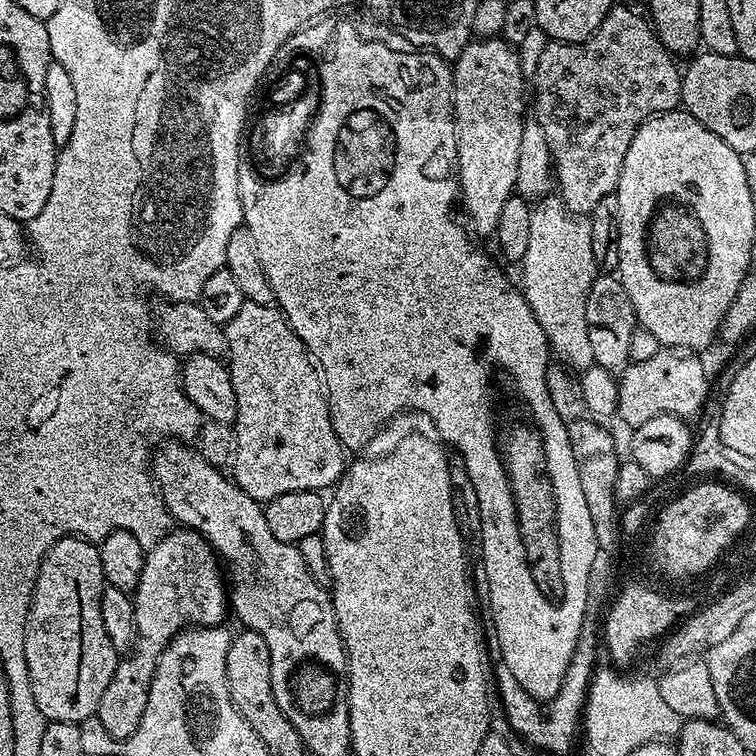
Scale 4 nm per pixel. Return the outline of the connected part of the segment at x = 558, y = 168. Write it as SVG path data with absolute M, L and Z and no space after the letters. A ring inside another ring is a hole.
M620 2L602 18L598 30L581 44L567 44L561 40L549 42L538 58L536 87L536 109L534 115L542 134L546 134L546 146L550 146L554 188L558 199L575 216L588 216L602 202L602 198L613 195L622 174L622 162L634 134L642 122L659 112L675 112L681 107L681 69L676 69L673 53L668 51L658 38L656 29L632 8Z

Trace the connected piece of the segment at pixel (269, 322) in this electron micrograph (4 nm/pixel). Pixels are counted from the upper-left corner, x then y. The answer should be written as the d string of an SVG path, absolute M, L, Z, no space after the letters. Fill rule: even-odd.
M246 302L242 306L242 310L238 310L238 314L234 314L234 318L230 318L230 322L223 325L223 329L228 373L230 374L230 382L234 386L234 398L238 398L238 414L236 415L234 425L236 451L230 465L231 479L246 494L250 494L250 498L261 502L278 498L278 494L290 494L298 490L320 492L321 490L331 489L336 481L344 475L346 467L344 455L346 455L346 449L338 438L338 434L334 434L334 426L328 413L328 398L317 365L314 363L312 357L308 355L308 352L304 348L304 343L298 338L298 334L294 334L294 330L288 327L288 321L284 319L284 313L272 304L249 304Z

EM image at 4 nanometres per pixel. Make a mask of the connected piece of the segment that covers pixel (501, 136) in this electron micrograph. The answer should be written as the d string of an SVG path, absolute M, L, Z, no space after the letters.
M480 38L469 42L452 68L452 114L456 122L458 192L464 196L467 223L477 237L491 237L506 198L516 191L518 149L522 142L524 87L517 49L503 38Z

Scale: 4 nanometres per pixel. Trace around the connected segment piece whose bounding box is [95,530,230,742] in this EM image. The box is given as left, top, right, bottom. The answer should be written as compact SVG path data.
M191 530L169 532L145 555L142 578L138 578L132 602L136 642L117 663L114 678L110 678L110 686L106 686L95 715L112 740L123 742L138 730L138 722L146 714L152 675L168 643L185 628L210 628L225 623L224 615L230 612L230 592L225 577L220 577L220 570L222 574L216 552Z

